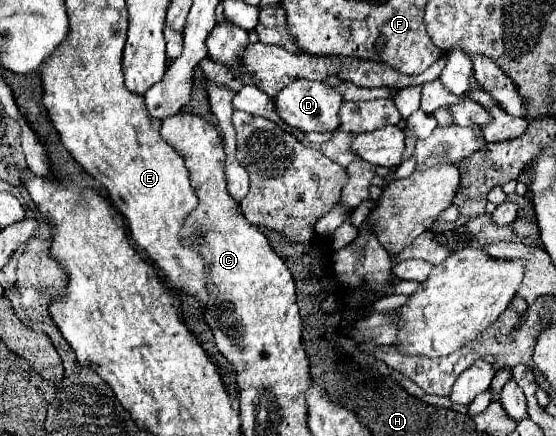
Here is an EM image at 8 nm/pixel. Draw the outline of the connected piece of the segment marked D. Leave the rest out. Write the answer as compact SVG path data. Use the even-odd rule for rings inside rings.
M294 80L288 86L284 86L280 94L274 98L276 114L288 126L300 128L302 132L334 132L340 126L338 120L340 104L342 104L342 96L332 86L316 80Z

